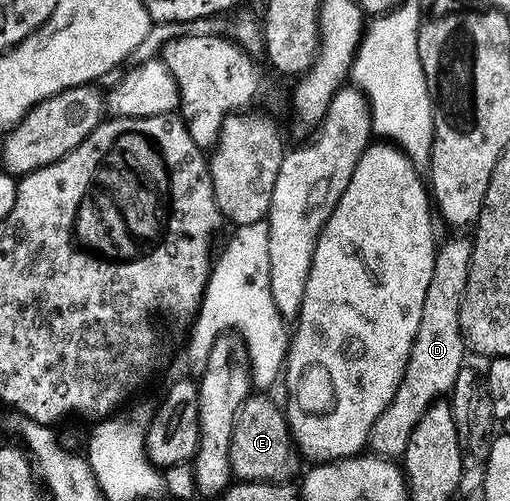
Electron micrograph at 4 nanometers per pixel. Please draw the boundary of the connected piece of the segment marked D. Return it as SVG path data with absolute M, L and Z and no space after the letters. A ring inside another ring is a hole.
M467 236L452 237L437 248L434 275L430 275L430 287L426 287L426 303L422 303L422 319L418 319L418 335L414 335L402 383L398 383L394 399L390 399L386 411L378 415L368 436L367 448L373 454L385 459L403 458L418 419L422 419L433 401L452 392L460 369L466 365L466 346L460 330L460 300L464 298L471 258L472 242Z

